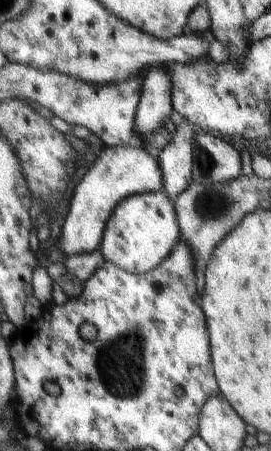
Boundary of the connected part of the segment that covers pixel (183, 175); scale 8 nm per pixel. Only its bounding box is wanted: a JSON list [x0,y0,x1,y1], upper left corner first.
[154,122,197,202]

